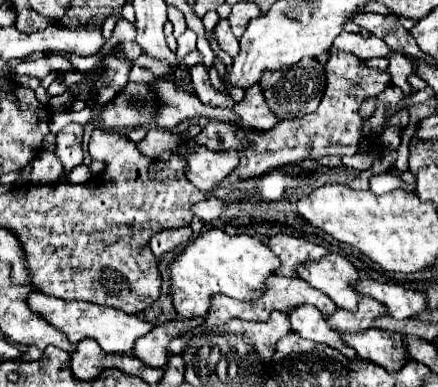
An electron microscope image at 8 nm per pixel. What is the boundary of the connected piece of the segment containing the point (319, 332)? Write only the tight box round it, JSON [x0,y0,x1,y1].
[288,305,356,357]

